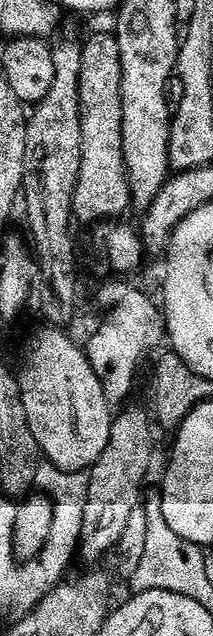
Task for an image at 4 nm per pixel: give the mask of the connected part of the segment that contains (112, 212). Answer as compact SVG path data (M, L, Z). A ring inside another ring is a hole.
M112 32L93 33L81 46L83 71L79 75L83 159L79 183L75 187L73 215L88 227L109 223L131 205L128 175L123 155L123 99L121 98L121 60L119 43Z

